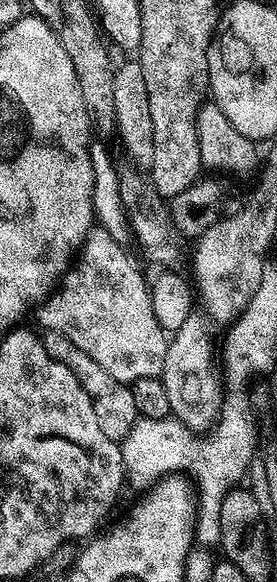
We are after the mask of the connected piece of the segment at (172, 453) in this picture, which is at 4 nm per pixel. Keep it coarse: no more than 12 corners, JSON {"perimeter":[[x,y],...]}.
{"perimeter":[[243,416],[201,441],[140,417],[120,445],[127,484],[192,473],[216,503],[247,478],[258,437]]}

